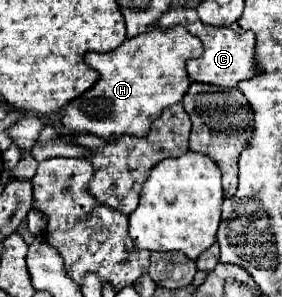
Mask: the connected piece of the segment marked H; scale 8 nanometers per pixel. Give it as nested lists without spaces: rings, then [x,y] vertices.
[[[181,26],[171,30],[153,28],[141,36],[125,40],[119,48],[105,54],[89,52],[85,62],[99,72],[99,80],[93,88],[63,108],[61,126],[69,132],[93,134],[107,142],[113,142],[119,136],[145,136],[151,122],[161,114],[163,108],[181,102],[191,84],[185,62],[201,54],[201,40]]]

